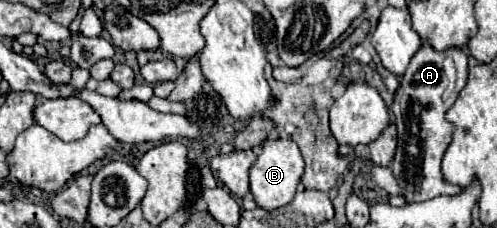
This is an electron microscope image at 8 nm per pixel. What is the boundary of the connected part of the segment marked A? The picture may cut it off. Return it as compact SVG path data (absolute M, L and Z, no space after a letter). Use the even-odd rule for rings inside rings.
M428 41L414 53L410 65L400 81L400 89L394 95L394 115L398 125L398 151L392 161L392 171L402 185L406 201L428 201L440 195L458 195L462 189L442 183L442 155L452 143L454 125L444 119L446 111L454 105L468 79L468 57L460 47L448 47L436 51ZM414 105L420 105L420 113L414 113Z

